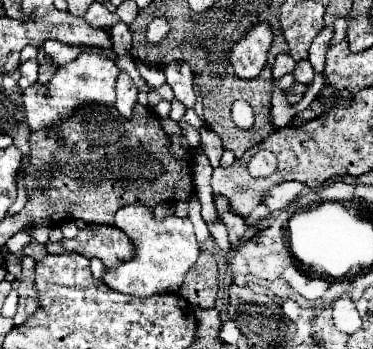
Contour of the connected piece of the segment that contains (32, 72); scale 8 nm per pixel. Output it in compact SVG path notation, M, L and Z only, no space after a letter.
M28 60L28 62L22 62L20 64L20 88L28 88L32 86L36 80L38 80L38 62L36 60Z

